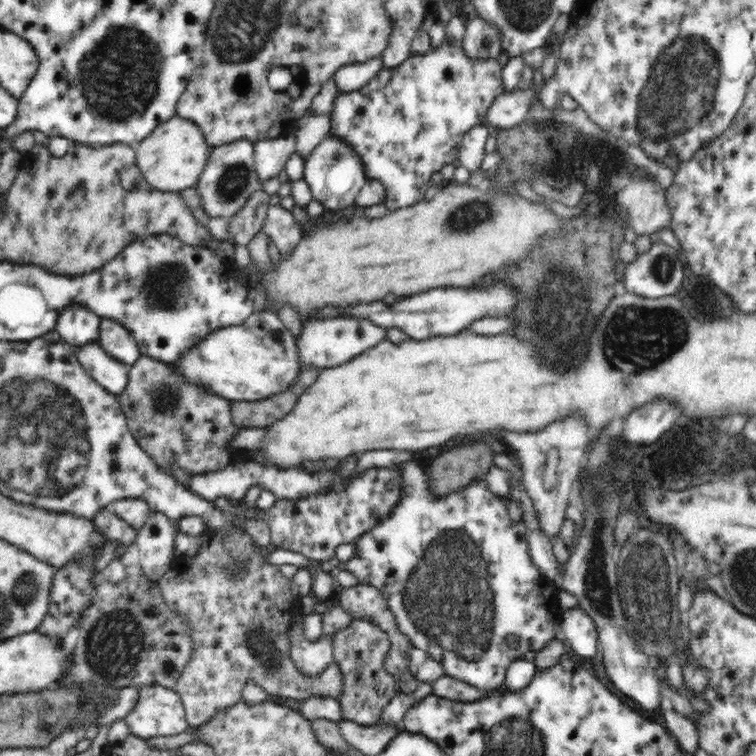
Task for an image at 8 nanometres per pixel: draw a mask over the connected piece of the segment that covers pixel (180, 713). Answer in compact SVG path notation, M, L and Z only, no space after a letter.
M157 684L140 686L138 708L126 716L129 732L143 739L174 736L192 730L175 690Z

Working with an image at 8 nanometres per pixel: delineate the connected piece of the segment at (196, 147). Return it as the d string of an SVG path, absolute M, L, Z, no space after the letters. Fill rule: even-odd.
M170 118L159 124L144 140L139 142L135 152L135 163L146 182L151 187L161 191L174 191L194 187L198 182L206 160L208 160L210 146L206 143L204 135L194 121L185 118Z

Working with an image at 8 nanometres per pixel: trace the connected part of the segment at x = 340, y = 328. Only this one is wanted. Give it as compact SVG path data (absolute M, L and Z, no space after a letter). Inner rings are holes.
M336 316L308 320L302 323L301 335L295 339L298 347L298 376L312 365L322 370L346 364L384 338L387 338L386 330L365 317Z

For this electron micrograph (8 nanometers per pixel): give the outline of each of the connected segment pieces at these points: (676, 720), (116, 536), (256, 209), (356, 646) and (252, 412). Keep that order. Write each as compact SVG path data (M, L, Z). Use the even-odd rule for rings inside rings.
M663 698L661 701L660 711L664 716L666 730L676 738L679 746L690 754L696 752L699 748L698 735L691 719L674 710L672 702L668 698Z
M110 507L100 509L92 519L95 528L101 529L101 534L110 541L122 546L132 545L137 539L138 529L132 528L122 520Z
M255 190L238 214L228 220L229 243L246 246L263 228L270 207L270 195Z
M354 616L354 620L339 629L332 637L333 641L333 660L341 669L343 676L342 696L338 698L344 719L354 721L362 726L374 725L379 719L383 708L400 693L399 679L384 667L386 653L390 650L389 636L379 628L378 625L368 621L362 621L360 617Z
M294 389L275 393L274 396L252 402L230 401L233 424L238 428L264 428L286 417L296 404Z

